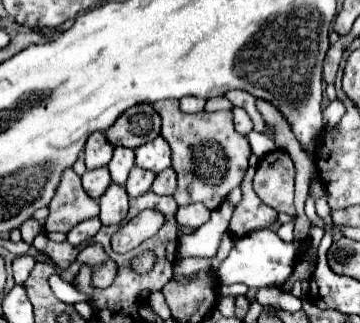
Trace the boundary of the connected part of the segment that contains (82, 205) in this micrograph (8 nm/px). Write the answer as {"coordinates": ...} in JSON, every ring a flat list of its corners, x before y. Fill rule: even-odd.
{"coordinates":[[65,169,57,185,55,197,49,203,49,217,45,221,45,231,63,231,67,233,81,219,99,215,99,203,91,199,83,187,81,177,73,169]]}

